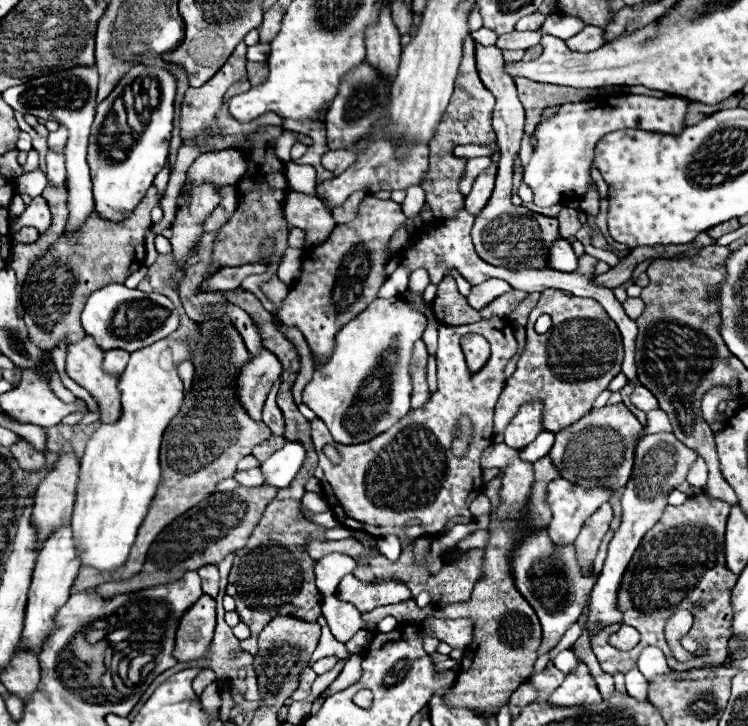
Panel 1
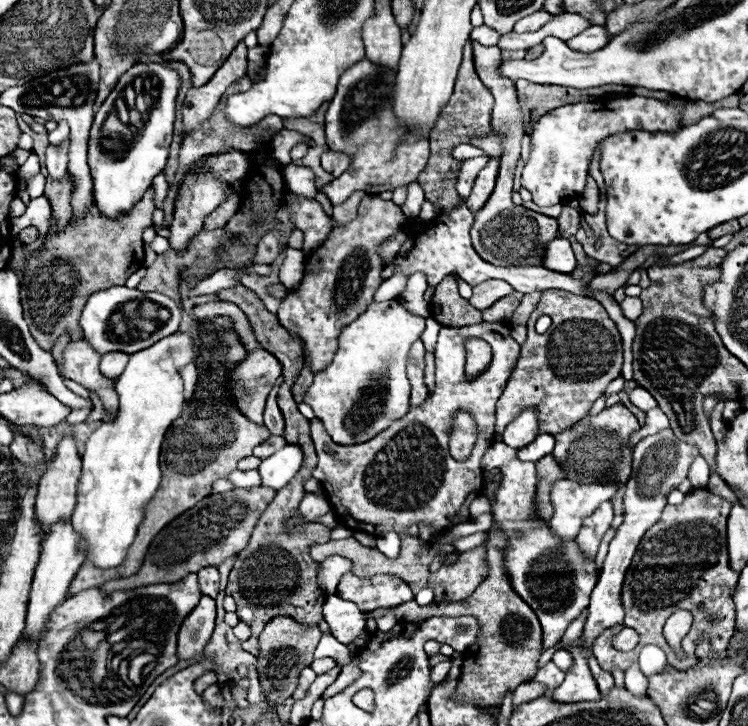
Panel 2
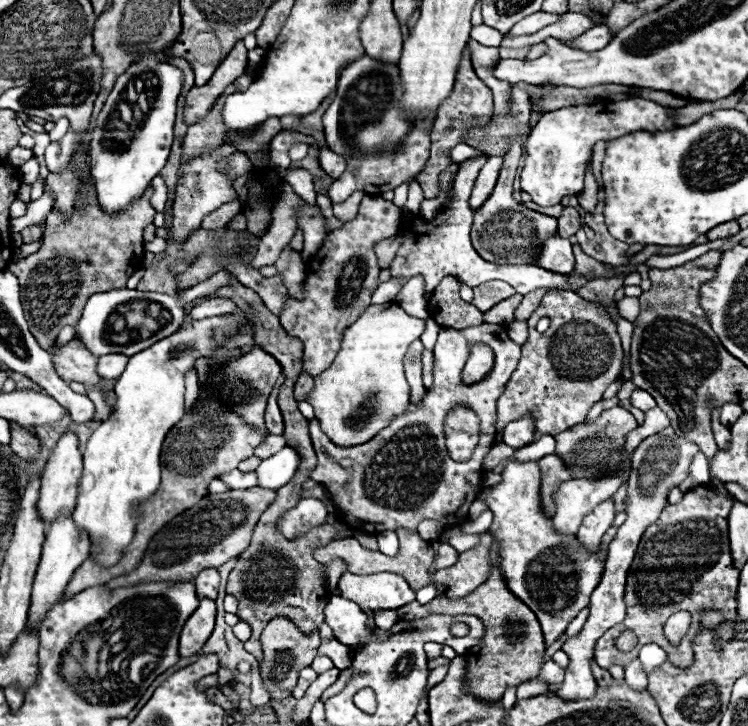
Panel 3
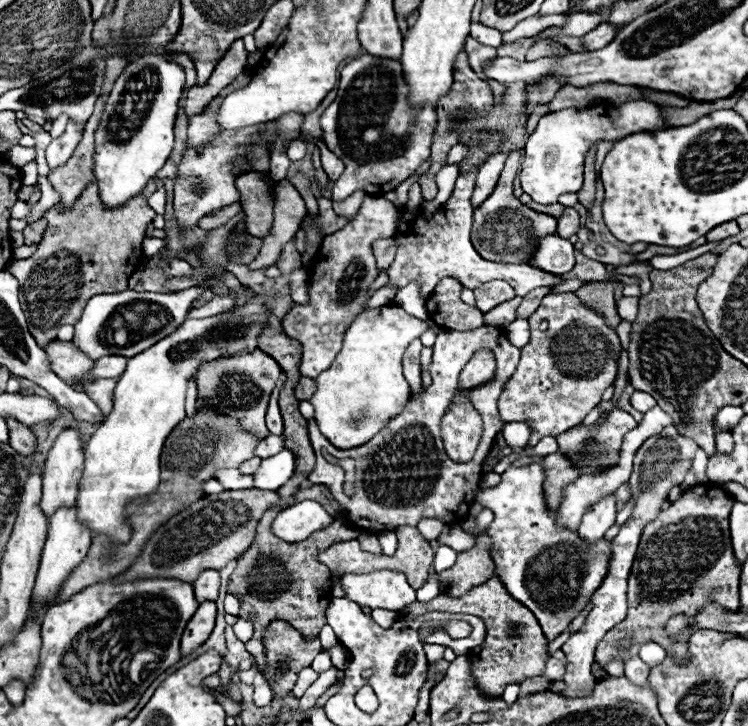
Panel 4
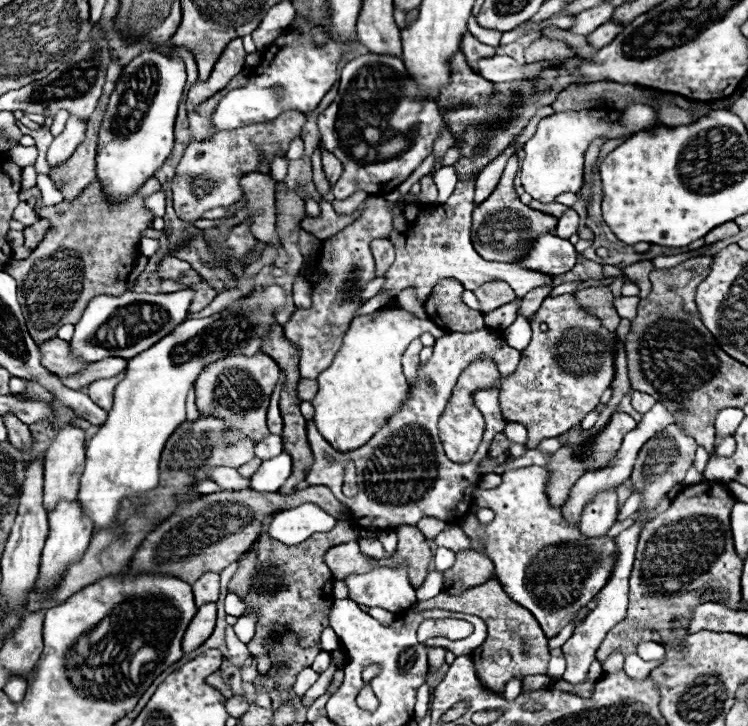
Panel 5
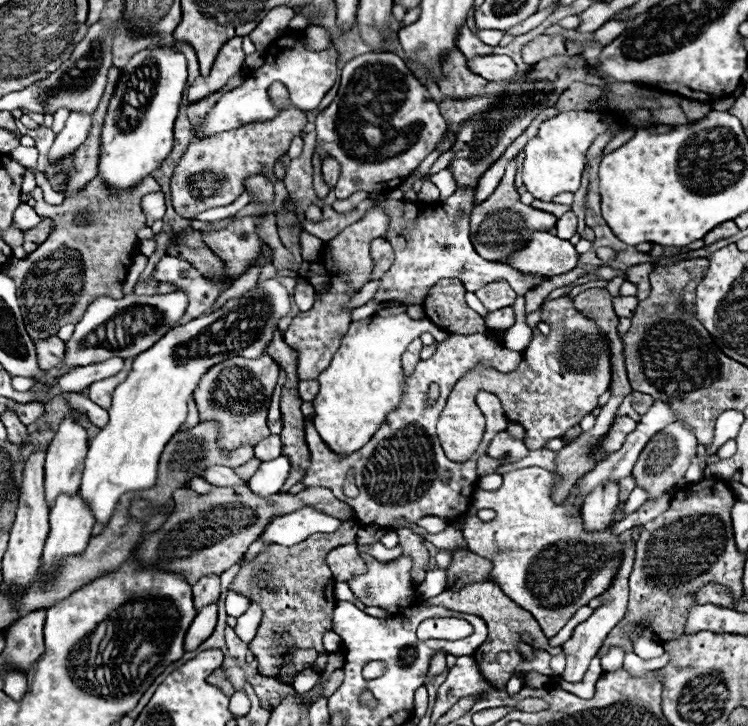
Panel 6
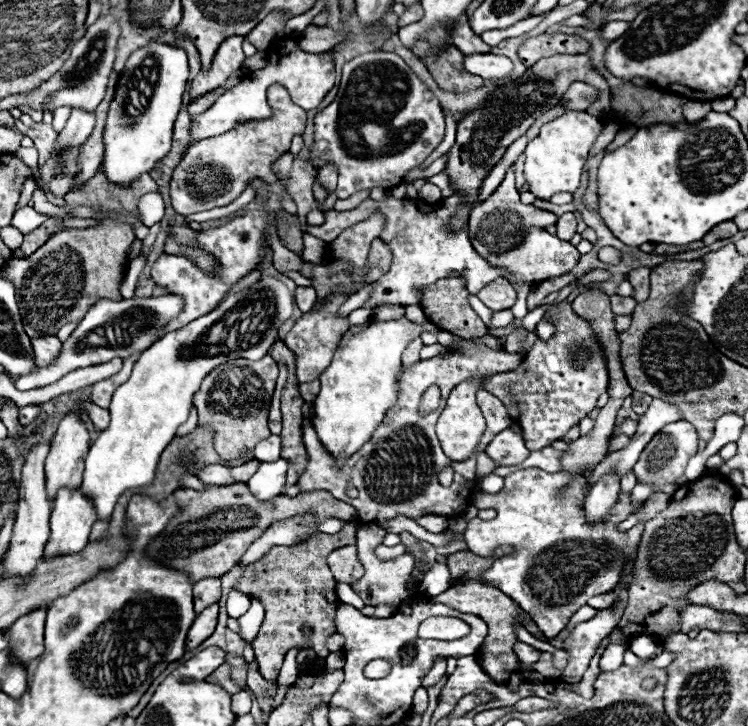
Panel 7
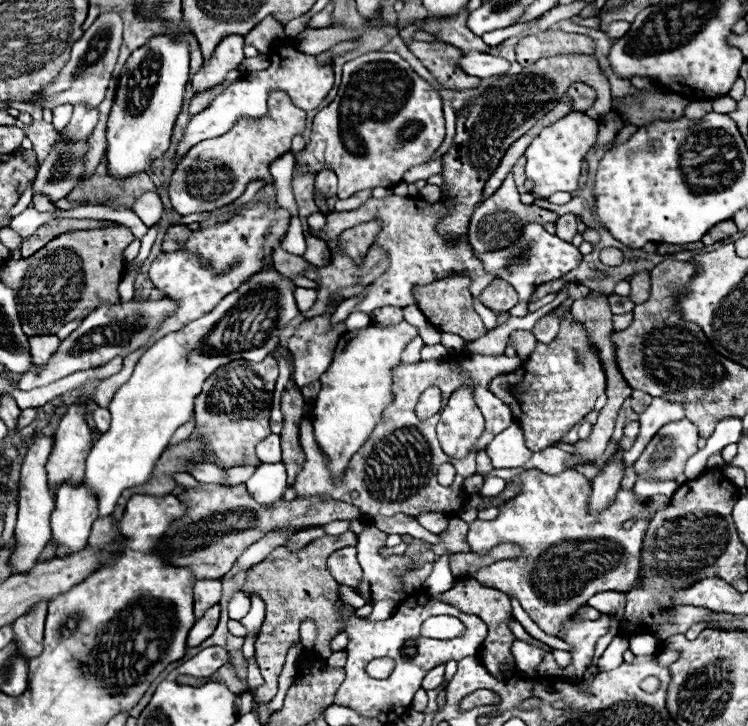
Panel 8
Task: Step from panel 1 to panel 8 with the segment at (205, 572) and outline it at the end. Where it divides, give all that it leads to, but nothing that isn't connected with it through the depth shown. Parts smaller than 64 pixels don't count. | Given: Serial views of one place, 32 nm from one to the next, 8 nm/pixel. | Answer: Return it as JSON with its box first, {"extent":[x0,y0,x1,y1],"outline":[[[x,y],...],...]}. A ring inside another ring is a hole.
{"extent":[194,580,220,620],"outline":[[[198,580],[194,586],[194,616],[200,620],[208,608],[220,602],[220,580]]]}

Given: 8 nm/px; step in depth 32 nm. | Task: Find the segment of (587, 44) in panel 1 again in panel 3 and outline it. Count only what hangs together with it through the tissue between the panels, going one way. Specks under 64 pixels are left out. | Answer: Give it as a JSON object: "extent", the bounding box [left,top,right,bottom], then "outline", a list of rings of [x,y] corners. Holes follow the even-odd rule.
{"extent":[574,24,612,52],"outline":[[[598,24],[596,28],[584,32],[582,36],[578,36],[574,42],[576,42],[576,48],[584,50],[584,52],[594,52],[594,50],[600,50],[604,48],[610,40],[612,40],[612,30],[606,26],[606,24]]]}

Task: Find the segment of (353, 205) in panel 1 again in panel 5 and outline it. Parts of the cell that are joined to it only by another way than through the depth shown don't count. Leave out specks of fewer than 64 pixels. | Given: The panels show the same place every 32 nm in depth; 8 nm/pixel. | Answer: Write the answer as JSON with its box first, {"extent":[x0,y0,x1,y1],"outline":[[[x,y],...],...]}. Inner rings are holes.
{"extent":[332,192,370,214],"outline":[[[354,192],[352,196],[348,196],[346,200],[334,200],[332,206],[338,214],[352,214],[370,194],[368,192]]]}

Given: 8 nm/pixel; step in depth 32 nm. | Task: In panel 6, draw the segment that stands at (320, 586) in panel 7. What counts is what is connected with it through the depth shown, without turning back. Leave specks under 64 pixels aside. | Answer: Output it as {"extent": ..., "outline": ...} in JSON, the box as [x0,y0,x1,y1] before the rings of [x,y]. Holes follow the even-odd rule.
{"extent":[230,522,358,678],"outline":[[[342,522],[342,526],[332,534],[312,534],[296,546],[268,546],[258,558],[240,564],[240,574],[230,584],[230,590],[244,592],[250,602],[262,606],[264,616],[258,634],[248,644],[258,660],[258,672],[262,676],[274,678],[282,666],[282,656],[288,648],[316,648],[318,654],[328,654],[322,638],[324,632],[332,630],[332,614],[336,608],[334,578],[326,566],[326,554],[340,544],[354,544],[358,522]]]}

